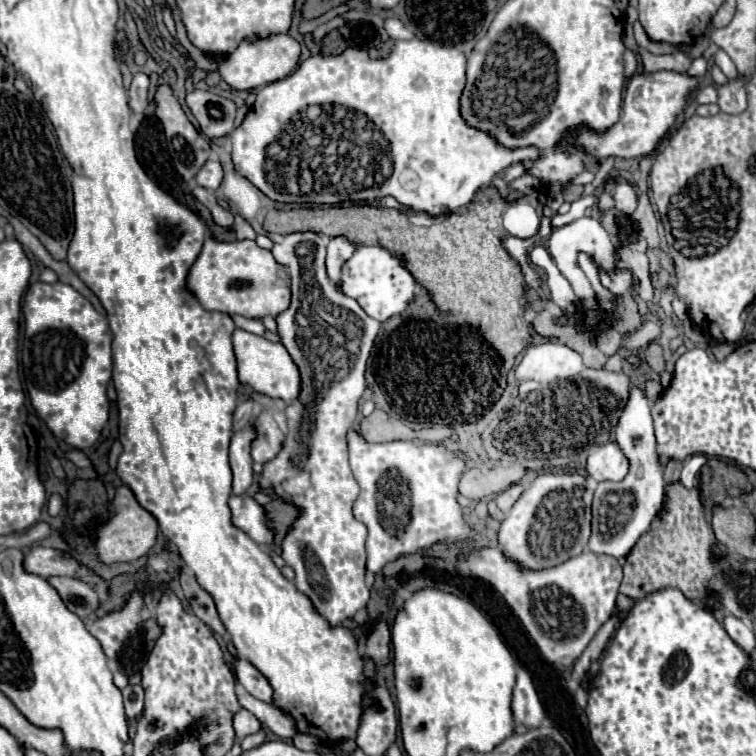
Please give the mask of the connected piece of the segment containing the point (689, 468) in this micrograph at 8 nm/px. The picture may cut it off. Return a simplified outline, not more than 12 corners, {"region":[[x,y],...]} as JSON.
{"region":[[694,454],[685,460],[681,482],[695,488],[695,478],[707,462],[707,456]]}

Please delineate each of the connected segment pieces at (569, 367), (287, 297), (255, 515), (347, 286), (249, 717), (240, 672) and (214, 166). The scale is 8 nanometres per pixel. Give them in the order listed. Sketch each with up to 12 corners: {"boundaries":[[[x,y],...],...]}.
{"boundaries":[[[531,344],[517,380],[569,378],[585,368],[573,348]],[[207,238],[187,286],[205,310],[277,318],[291,276],[255,240]],[[231,496],[233,524],[271,548],[275,532],[261,504]],[[357,246],[339,286],[371,318],[407,310],[421,284],[401,256]],[[247,710],[235,714],[235,734],[245,738],[261,730],[261,722]],[[239,658],[235,676],[251,696],[273,704],[269,680]],[[207,160],[195,176],[199,186],[217,190],[223,180],[219,160]]]}

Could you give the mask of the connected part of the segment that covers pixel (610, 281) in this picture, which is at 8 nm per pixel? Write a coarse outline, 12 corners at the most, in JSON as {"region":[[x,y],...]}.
{"region":[[629,270],[599,272],[605,288],[623,296],[633,288]]}

